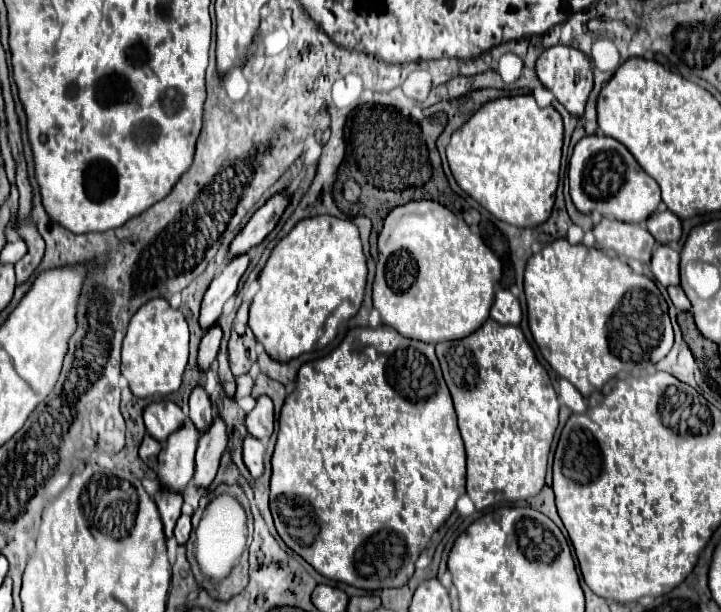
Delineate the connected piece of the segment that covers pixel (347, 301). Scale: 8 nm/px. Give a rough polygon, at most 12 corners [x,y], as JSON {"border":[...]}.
{"border":[[297,222],[249,324],[273,360],[327,346],[363,304],[357,226]]}

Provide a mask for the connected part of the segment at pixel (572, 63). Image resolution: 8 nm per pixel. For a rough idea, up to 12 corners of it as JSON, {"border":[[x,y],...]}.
{"border":[[553,46],[537,60],[545,88],[583,116],[593,90],[589,56]]}

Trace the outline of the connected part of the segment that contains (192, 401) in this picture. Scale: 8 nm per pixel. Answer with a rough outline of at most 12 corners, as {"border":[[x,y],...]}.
{"border":[[203,386],[189,396],[189,418],[203,432],[213,406]]}

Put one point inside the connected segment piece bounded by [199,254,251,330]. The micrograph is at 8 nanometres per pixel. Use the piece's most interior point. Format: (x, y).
(223, 287)

